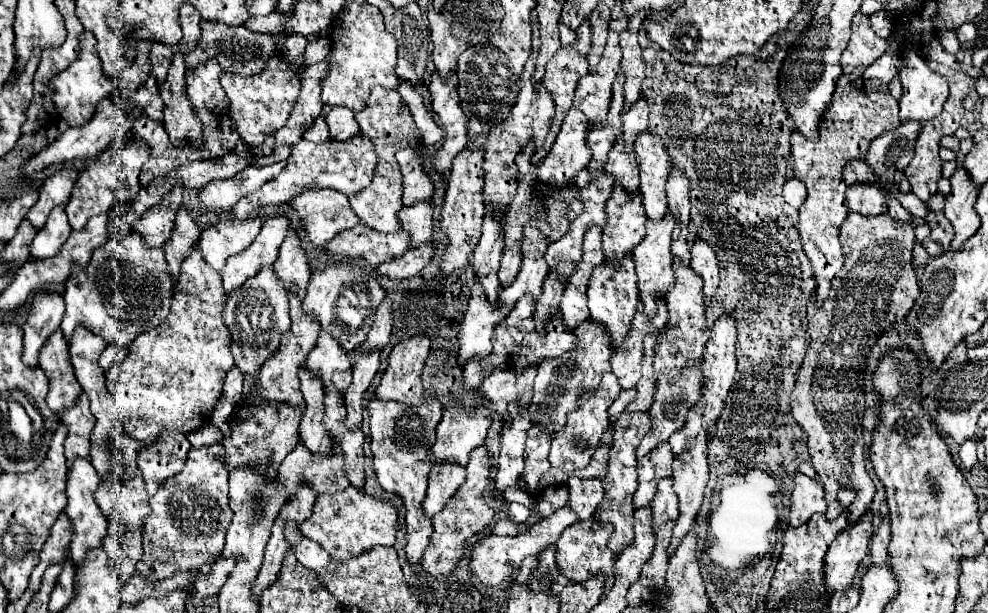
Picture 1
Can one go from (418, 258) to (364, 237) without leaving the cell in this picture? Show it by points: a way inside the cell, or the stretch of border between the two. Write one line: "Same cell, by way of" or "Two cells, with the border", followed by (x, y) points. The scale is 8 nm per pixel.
Two cells, with the border (374, 268), (384, 262), (392, 262), (392, 260), (395, 260), (409, 249)

